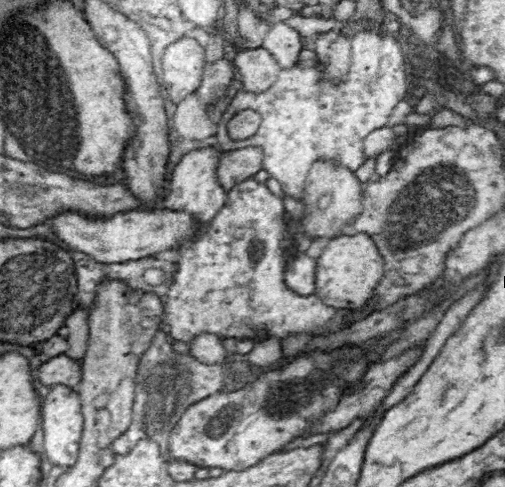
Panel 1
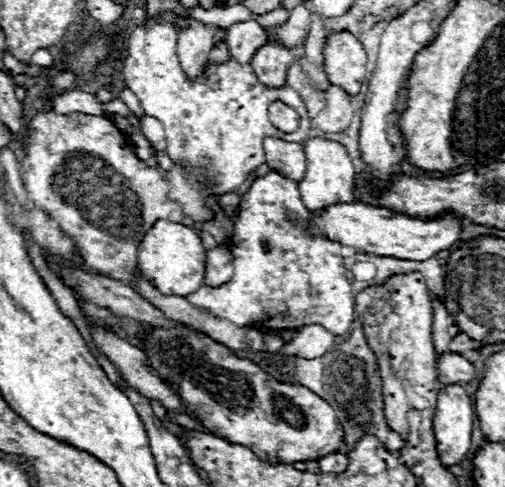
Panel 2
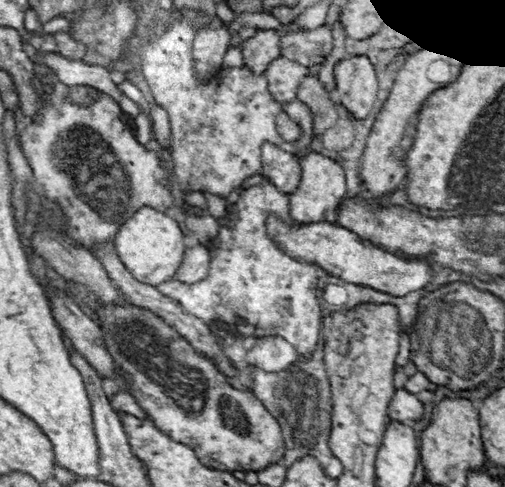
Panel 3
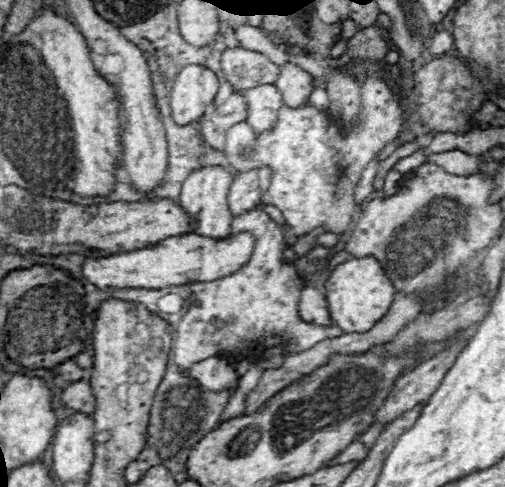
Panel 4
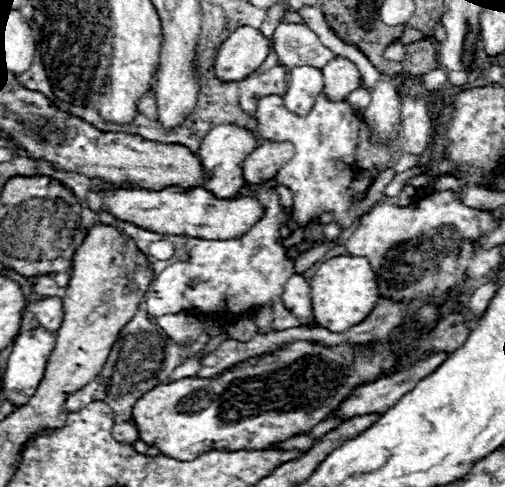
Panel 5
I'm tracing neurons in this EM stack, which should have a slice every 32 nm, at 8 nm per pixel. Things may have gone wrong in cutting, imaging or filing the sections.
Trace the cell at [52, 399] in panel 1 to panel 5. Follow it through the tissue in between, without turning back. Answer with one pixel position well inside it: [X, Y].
[26, 366]

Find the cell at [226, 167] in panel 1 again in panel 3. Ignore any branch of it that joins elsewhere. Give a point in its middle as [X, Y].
[279, 166]

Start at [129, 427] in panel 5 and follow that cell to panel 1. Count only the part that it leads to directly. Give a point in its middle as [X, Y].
[182, 471]

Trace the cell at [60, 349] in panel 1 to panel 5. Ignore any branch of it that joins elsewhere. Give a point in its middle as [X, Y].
[46, 286]

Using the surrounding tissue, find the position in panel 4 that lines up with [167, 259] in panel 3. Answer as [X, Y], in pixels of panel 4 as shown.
[338, 305]

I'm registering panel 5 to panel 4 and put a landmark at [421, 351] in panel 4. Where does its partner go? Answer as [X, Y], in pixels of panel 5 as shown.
[386, 365]

